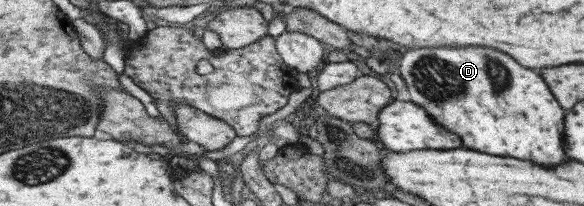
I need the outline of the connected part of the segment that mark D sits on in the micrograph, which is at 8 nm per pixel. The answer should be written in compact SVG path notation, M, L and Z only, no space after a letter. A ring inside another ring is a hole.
M437 47L435 53L433 49L409 49L401 56L397 73L405 82L409 102L422 107L437 125L459 135L465 149L499 157L515 157L523 161L533 161L537 165L559 165L567 159L561 141L563 109L555 103L543 79L531 69L517 65L509 55L489 47ZM433 57L437 57L445 65L433 65Z

